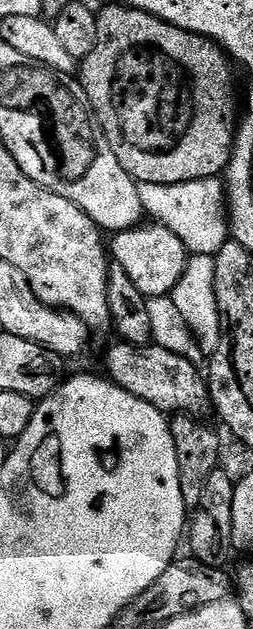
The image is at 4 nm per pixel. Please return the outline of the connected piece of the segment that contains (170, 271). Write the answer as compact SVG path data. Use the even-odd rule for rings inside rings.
M158 224L148 225L147 233L140 229L118 232L111 240L111 256L121 265L131 282L146 299L170 295L179 278L188 269L189 252L185 244L173 231Z

